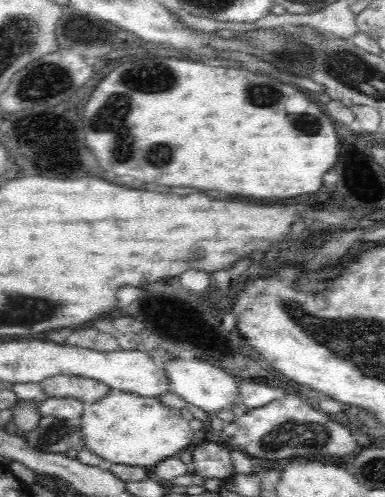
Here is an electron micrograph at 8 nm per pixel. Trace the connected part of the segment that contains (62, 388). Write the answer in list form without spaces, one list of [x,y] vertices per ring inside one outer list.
[[[78,376],[48,378],[41,384],[41,388],[47,398],[74,399],[83,405],[92,405],[109,396],[112,391],[106,384]]]

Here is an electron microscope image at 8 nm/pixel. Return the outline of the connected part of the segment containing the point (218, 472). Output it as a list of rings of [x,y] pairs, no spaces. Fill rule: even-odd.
[[[212,438],[197,444],[192,457],[193,472],[202,478],[219,478],[225,481],[235,472],[228,447],[221,442],[212,442]]]

